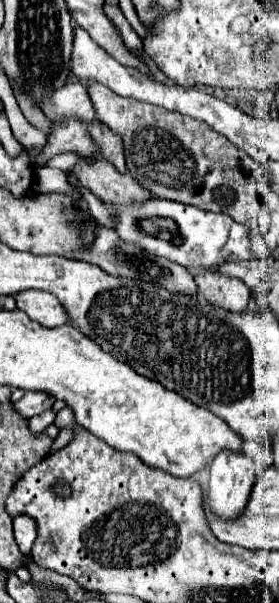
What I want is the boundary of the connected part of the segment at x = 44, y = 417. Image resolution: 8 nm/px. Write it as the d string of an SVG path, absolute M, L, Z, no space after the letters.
M54 411L40 413L40 415L36 415L36 417L32 417L32 419L28 421L28 427L30 427L32 433L44 433L44 429L54 423L54 417L56 417Z

